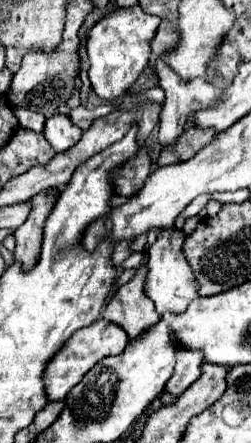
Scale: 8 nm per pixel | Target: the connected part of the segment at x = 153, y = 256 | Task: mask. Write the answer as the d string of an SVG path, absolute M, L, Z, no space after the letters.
M172 227L172 229L162 229L158 233L158 239L156 243L148 249L148 279L146 279L146 295L154 301L156 305L156 311L158 313L164 313L164 311L174 311L174 313L180 313L184 311L192 299L198 297L198 289L200 285L196 285L196 277L184 257L184 239L186 239L186 233Z

